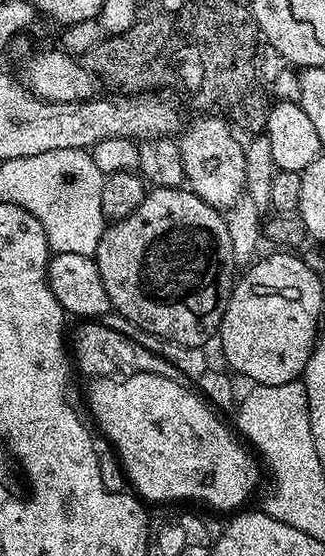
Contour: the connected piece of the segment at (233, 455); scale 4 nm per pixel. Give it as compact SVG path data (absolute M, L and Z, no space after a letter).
M133 373L124 378L95 378L91 383L88 403L92 415L101 431L116 447L124 469L132 480L131 488L145 502L201 501L212 509L236 511L243 506L240 504L255 491L256 484L260 481L261 469L257 458L245 448L241 438L216 417L218 415L213 408L206 404L195 390L184 388L181 384L171 382L170 379L149 373Z

